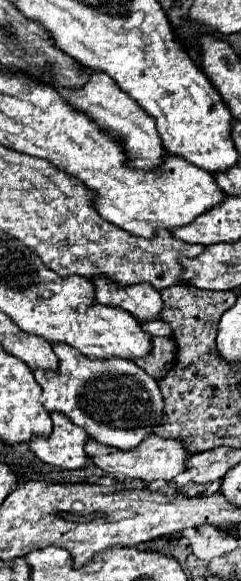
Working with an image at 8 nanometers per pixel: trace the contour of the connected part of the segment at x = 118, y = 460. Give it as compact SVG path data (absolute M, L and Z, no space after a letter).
M151 435L145 441L141 441L139 447L135 447L133 451L121 451L117 447L111 445L103 445L97 443L93 439L87 441L85 445L87 455L93 459L93 463L97 467L101 467L105 473L113 475L115 479L127 479L127 477L137 477L145 483L151 483L155 479L165 479L165 481L173 481L179 473L185 471L185 461L191 457L189 451L185 451L185 447L181 445L181 441L173 441L173 439L161 439L159 435Z

